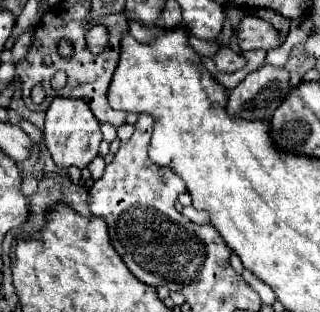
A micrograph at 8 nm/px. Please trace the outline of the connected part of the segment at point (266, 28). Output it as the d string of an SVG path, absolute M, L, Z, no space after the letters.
M247 16L237 24L237 32L239 32L239 46L241 50L255 50L255 48L263 48L263 50L273 50L279 48L283 44L279 30L275 30L269 22L255 18L255 16Z

